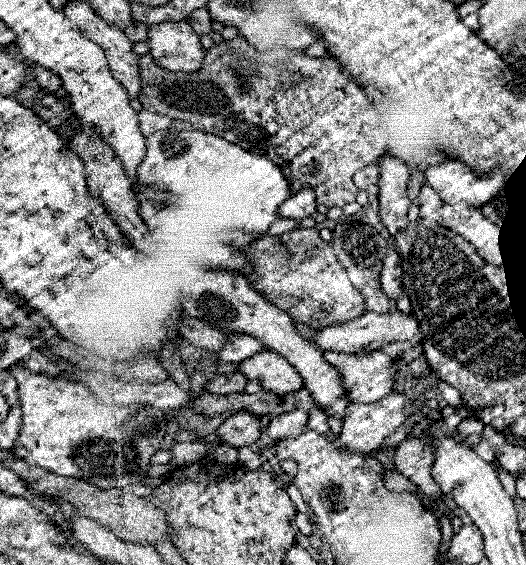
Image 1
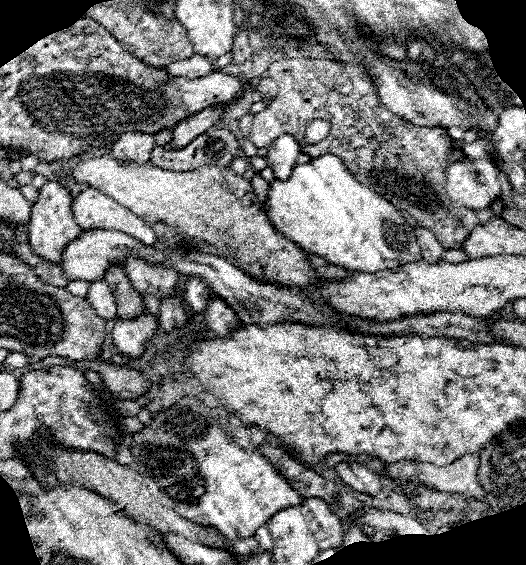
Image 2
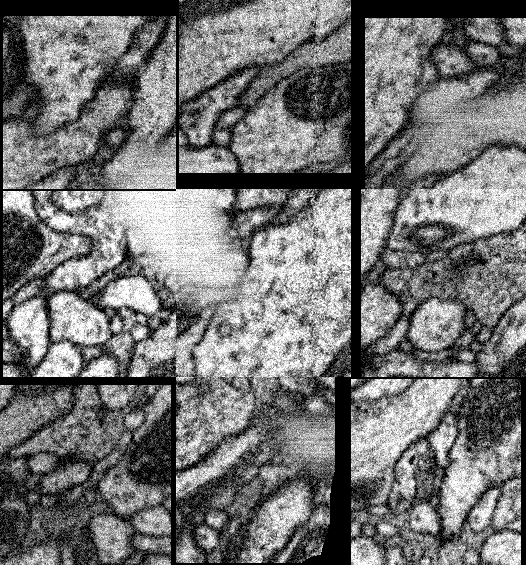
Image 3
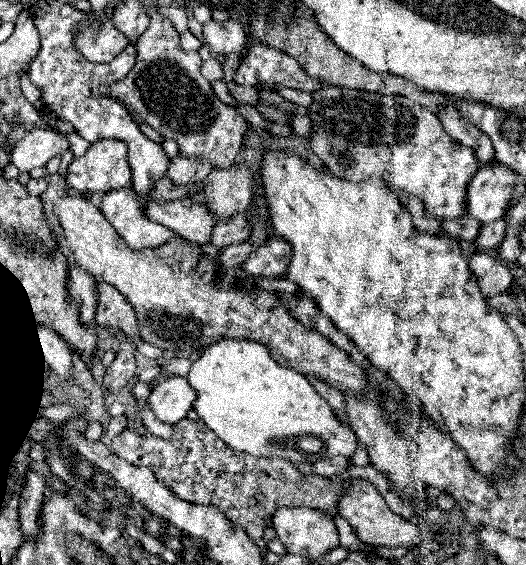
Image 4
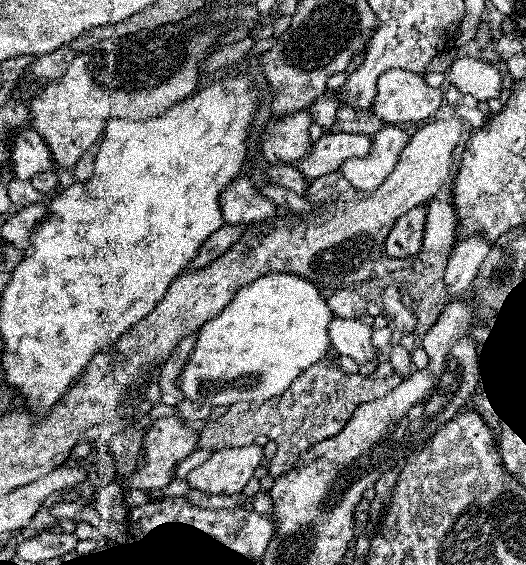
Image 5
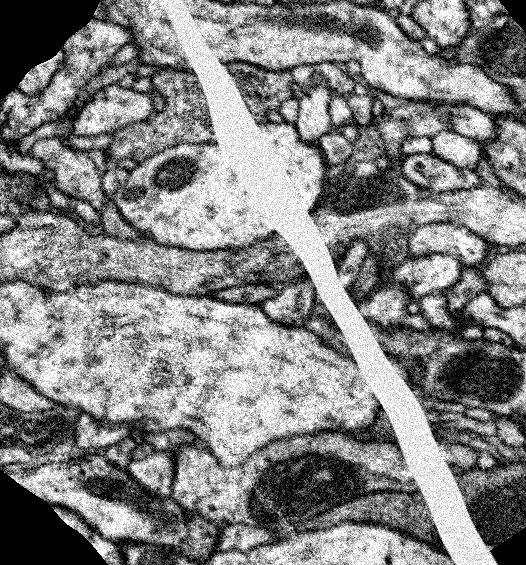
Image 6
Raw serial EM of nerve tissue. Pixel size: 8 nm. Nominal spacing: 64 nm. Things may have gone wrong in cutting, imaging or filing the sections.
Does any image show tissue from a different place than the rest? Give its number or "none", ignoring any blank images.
none

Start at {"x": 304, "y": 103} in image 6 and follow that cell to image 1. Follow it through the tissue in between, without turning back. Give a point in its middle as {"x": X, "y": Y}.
{"x": 300, "y": 204}

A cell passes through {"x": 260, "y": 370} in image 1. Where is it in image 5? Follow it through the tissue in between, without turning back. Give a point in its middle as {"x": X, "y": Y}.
{"x": 326, "y": 156}

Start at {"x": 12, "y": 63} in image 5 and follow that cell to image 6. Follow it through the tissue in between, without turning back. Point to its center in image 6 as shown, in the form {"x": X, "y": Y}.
{"x": 159, "y": 564}

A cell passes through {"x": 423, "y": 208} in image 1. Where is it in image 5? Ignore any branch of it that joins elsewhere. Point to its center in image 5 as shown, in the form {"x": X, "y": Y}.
{"x": 461, "y": 266}

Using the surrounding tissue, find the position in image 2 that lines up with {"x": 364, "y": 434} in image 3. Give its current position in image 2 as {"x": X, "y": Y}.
{"x": 176, "y": 209}

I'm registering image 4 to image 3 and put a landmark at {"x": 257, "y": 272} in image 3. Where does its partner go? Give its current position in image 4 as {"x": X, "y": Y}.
{"x": 459, "y": 278}

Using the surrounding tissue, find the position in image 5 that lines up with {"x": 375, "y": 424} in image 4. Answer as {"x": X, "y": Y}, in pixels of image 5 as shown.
{"x": 143, "y": 369}

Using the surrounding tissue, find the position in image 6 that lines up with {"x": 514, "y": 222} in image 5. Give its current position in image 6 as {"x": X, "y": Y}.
{"x": 516, "y": 115}

